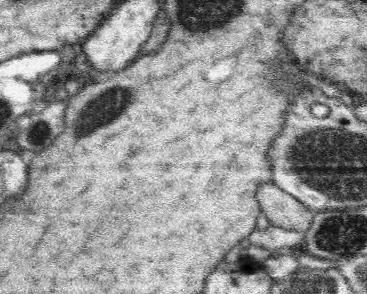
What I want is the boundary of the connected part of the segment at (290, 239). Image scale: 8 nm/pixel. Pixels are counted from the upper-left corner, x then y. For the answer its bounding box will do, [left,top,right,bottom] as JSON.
[248,225,305,254]

